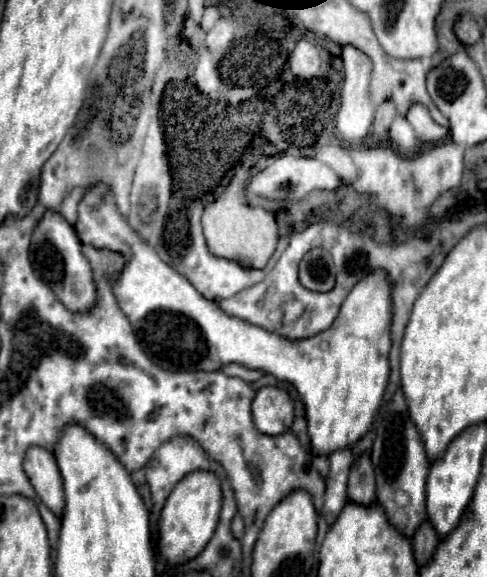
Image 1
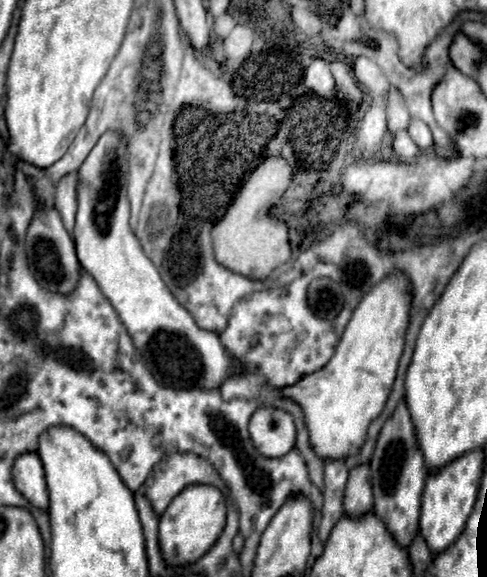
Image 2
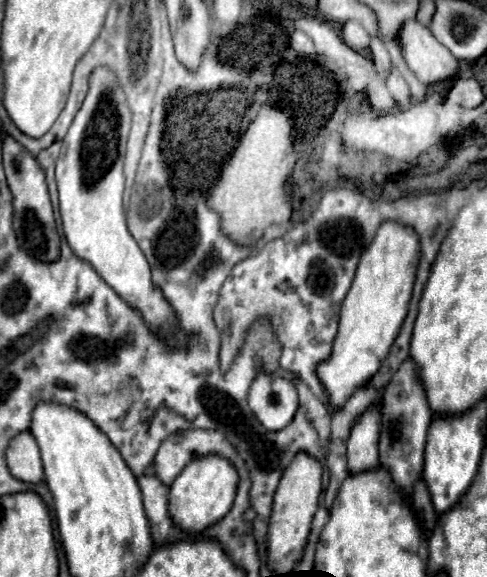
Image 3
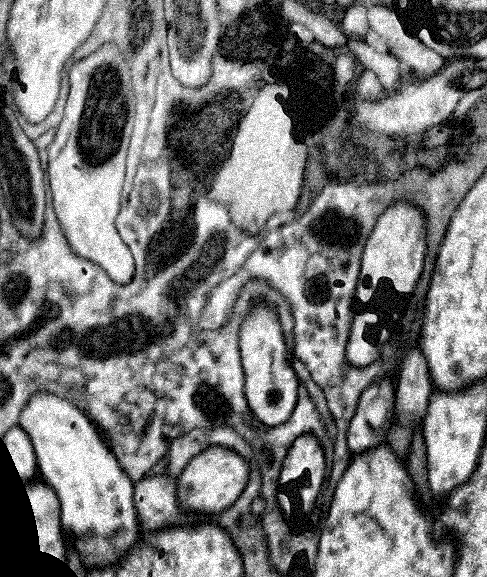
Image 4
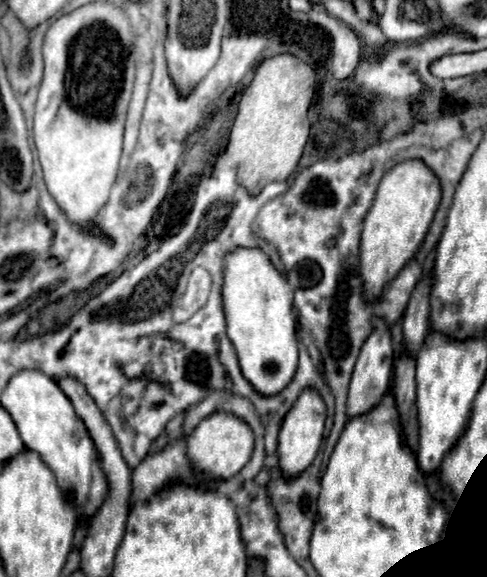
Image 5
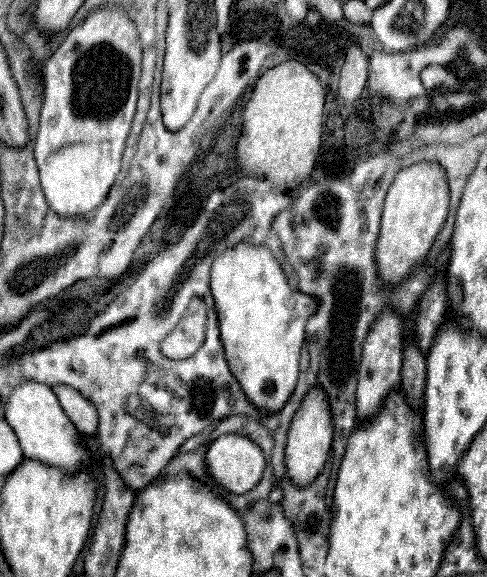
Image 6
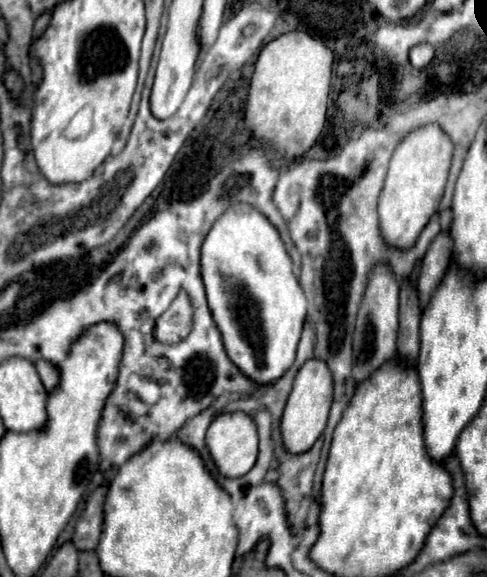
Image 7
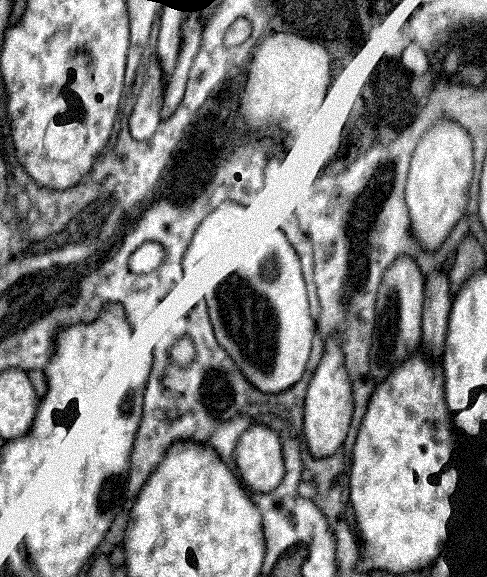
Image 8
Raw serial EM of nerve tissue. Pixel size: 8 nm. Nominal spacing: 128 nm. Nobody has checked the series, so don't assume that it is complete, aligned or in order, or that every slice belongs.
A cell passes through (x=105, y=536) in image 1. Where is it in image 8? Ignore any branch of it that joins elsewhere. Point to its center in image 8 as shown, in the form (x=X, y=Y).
(x=12, y=405)

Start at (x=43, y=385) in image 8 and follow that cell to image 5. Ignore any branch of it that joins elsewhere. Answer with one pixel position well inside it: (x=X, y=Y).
(x=100, y=546)

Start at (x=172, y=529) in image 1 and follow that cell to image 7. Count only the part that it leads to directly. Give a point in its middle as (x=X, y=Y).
(x=232, y=440)

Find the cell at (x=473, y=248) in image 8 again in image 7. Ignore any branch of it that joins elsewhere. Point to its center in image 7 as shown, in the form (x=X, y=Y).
(x=435, y=262)

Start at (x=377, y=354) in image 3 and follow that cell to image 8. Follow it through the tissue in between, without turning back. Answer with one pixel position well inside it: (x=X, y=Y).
(x=438, y=187)

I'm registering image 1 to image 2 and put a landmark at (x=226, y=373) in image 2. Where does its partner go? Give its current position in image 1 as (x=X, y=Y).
(x=225, y=351)

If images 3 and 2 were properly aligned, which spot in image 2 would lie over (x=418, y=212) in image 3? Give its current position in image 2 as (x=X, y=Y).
(x=425, y=242)

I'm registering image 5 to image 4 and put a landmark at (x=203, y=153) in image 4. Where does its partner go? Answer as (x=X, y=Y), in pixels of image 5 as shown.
(x=203, y=136)

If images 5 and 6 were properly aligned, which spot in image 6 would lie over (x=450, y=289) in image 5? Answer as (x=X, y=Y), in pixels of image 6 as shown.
(x=453, y=314)

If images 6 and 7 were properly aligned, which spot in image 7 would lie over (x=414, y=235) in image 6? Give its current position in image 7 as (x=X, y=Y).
(x=405, y=224)

